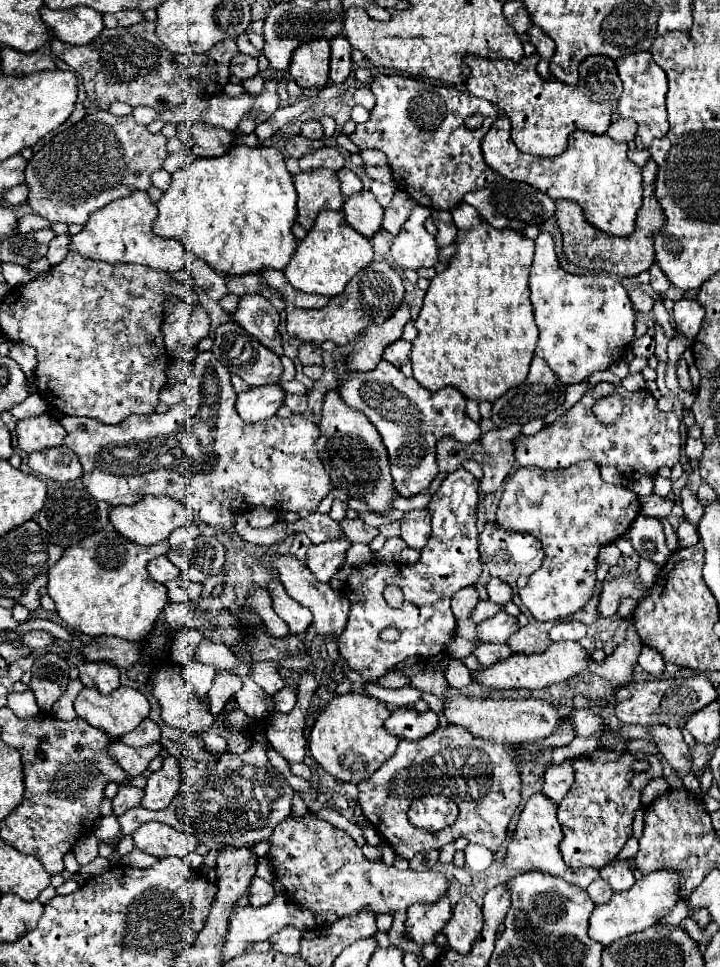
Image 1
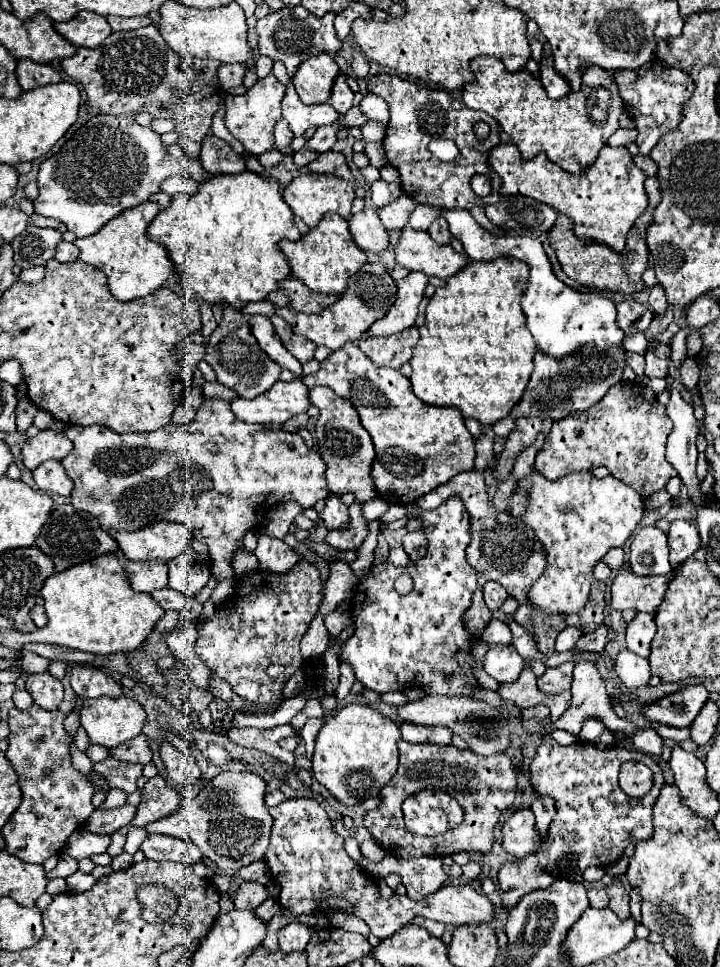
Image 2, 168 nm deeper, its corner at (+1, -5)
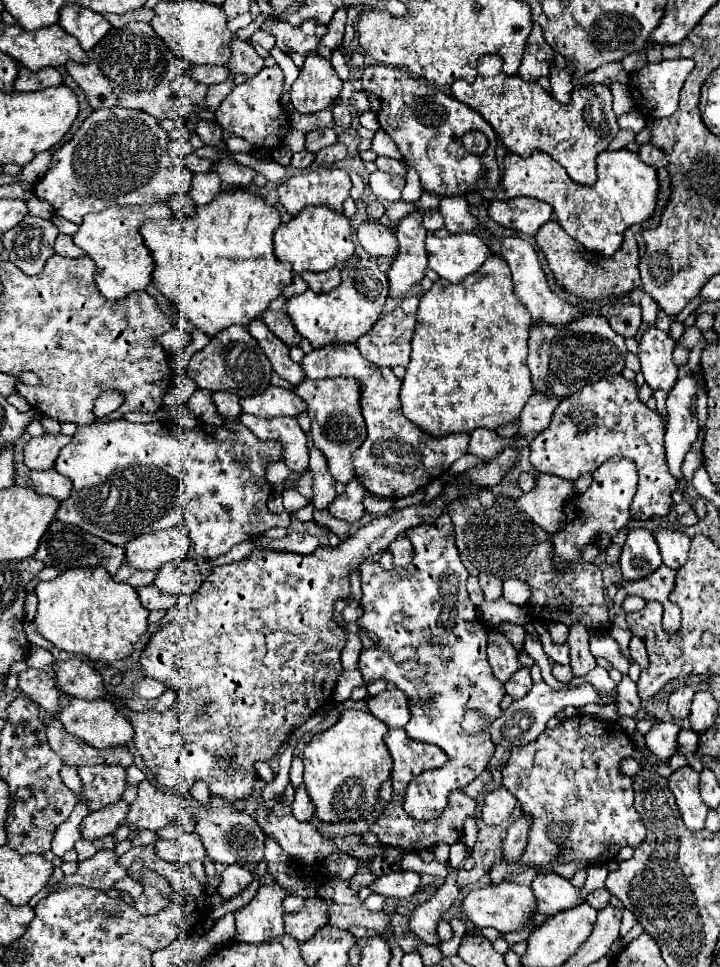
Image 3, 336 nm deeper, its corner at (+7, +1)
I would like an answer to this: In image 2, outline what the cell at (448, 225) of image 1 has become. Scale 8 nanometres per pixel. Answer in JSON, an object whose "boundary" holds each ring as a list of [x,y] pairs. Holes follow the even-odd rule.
{"boundary":[[[438,216],[438,218],[430,224],[428,234],[430,234],[432,240],[438,242],[438,244],[448,244],[450,238],[452,238],[452,234],[450,234],[450,230],[448,230],[448,222],[444,222],[442,216]]]}

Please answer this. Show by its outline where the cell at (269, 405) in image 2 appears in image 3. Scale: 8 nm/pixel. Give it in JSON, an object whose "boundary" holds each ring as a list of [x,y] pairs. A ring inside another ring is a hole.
{"boundary":[[[278,386],[266,388],[260,396],[246,396],[240,400],[242,412],[254,414],[260,418],[274,418],[274,416],[296,416],[306,410],[306,402],[294,392],[284,390]]]}

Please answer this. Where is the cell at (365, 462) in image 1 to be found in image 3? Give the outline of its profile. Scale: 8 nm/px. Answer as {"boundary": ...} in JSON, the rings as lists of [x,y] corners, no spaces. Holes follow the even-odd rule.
{"boundary":[[[326,378],[326,380],[302,380],[296,394],[308,404],[308,414],[312,418],[312,442],[326,456],[330,474],[336,482],[348,484],[354,478],[352,454],[366,440],[366,426],[360,414],[360,394],[358,384],[352,378]]]}

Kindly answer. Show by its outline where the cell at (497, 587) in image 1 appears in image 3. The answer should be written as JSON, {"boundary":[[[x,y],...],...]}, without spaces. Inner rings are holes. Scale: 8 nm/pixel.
{"boundary":[[[480,574],[478,578],[480,578],[480,586],[484,590],[484,598],[488,602],[494,602],[502,596],[502,580],[500,578],[496,578],[492,574]]]}

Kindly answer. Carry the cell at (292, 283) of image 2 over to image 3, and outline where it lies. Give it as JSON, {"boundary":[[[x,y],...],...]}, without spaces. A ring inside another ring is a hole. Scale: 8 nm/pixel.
{"boundary":[[[332,268],[328,272],[320,272],[320,274],[316,274],[316,272],[302,272],[300,276],[308,282],[310,290],[314,290],[314,292],[330,292],[342,280],[340,278],[340,268]]]}

